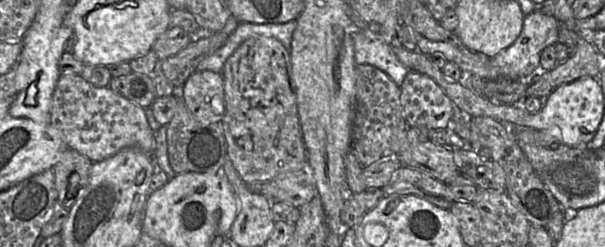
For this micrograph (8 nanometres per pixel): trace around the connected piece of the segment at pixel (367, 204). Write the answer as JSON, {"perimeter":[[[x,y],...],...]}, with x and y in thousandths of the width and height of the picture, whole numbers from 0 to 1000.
{"perimeter":[[[613,761],[590,785],[575,765],[564,854],[564,891],[575,919],[590,911],[600,874],[625,830],[636,781],[630,761]]]}

